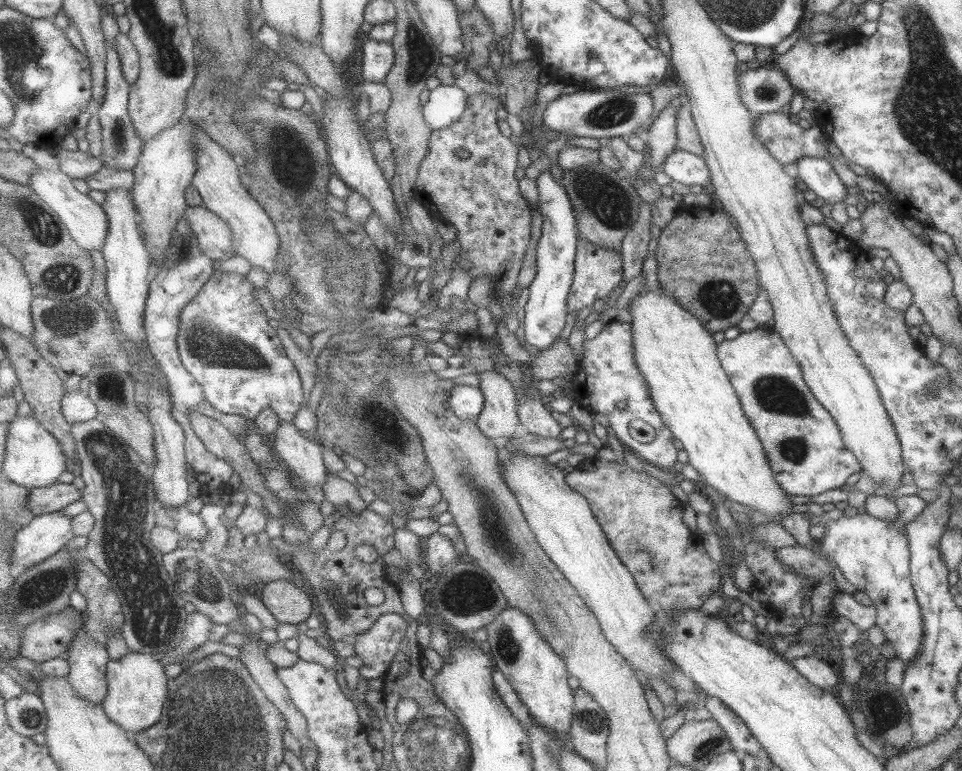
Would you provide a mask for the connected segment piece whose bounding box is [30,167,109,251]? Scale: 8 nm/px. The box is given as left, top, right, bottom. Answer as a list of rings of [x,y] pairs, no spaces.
[[[38,167],[37,170],[33,170],[33,173],[30,188],[51,206],[55,215],[70,230],[73,238],[85,250],[102,251],[107,234],[109,234],[109,217],[107,211],[103,209],[103,205],[93,200],[88,194],[79,192],[73,184],[73,178],[60,168],[49,170]]]

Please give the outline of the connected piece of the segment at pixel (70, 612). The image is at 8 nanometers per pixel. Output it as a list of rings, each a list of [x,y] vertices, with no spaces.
[[[71,607],[36,620],[24,628],[22,656],[38,665],[68,653],[77,630],[85,621],[83,613]]]

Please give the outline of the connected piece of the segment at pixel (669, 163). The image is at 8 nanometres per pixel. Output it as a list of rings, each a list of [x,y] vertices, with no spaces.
[[[676,148],[673,152],[669,152],[669,156],[665,156],[665,162],[661,164],[661,169],[669,179],[687,187],[710,186],[710,173],[703,162],[703,157],[686,150]]]

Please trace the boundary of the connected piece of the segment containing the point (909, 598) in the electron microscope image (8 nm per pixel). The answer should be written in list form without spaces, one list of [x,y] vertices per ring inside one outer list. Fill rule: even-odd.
[[[915,494],[899,496],[894,502],[898,518],[893,523],[883,523],[867,513],[837,520],[822,518],[824,530],[817,542],[838,566],[843,578],[871,600],[877,612],[874,625],[883,632],[885,641],[893,644],[895,657],[907,666],[918,656],[923,640],[923,621],[910,580],[910,553],[905,531],[906,524],[925,509],[927,502]]]

